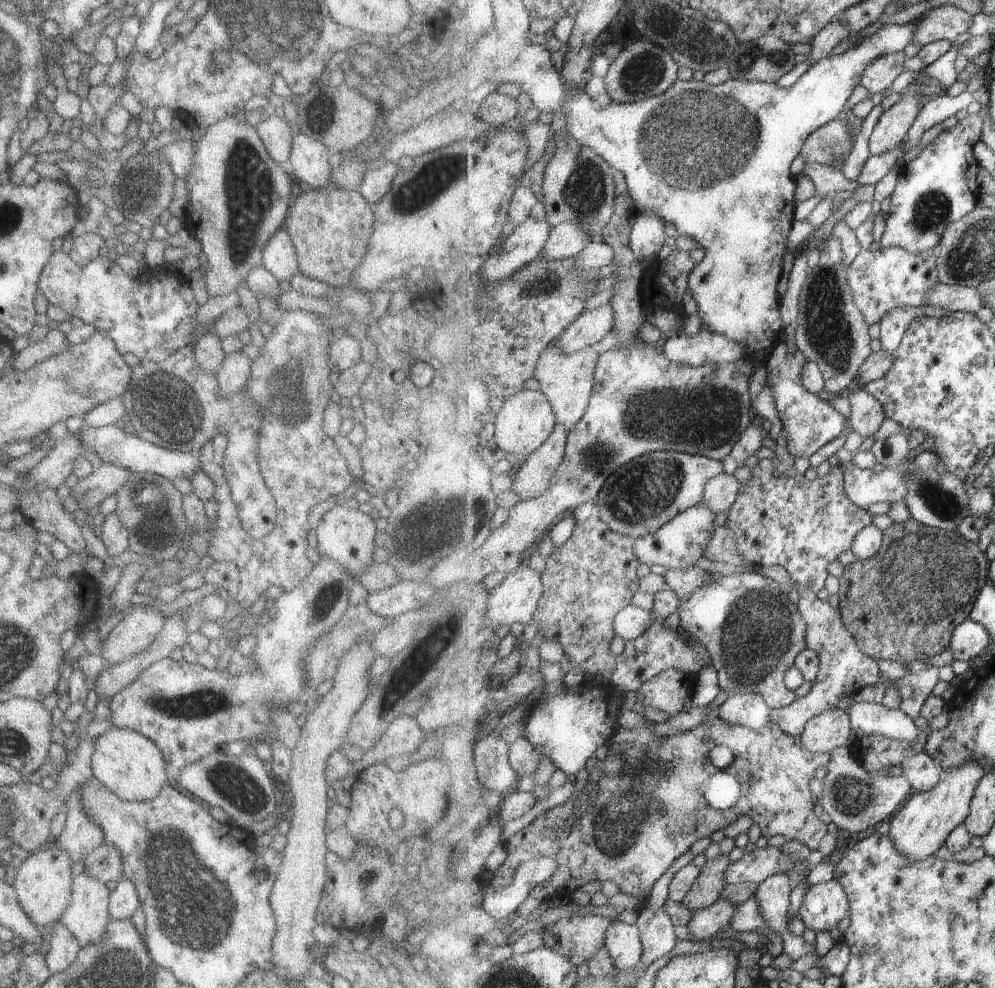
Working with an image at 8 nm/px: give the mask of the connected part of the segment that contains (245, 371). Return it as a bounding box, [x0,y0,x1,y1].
[214,350,251,397]

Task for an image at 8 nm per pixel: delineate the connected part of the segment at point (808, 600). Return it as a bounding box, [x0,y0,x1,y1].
[771,589,881,737]

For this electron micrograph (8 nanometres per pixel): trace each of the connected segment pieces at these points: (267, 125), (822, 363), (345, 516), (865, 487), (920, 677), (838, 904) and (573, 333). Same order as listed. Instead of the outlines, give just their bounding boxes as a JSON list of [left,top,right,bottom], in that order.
[[254,113,294,166],[796,236,872,396],[315,506,376,578],[840,462,910,508],[888,667,939,718],[799,879,850,932],[552,303,616,354]]

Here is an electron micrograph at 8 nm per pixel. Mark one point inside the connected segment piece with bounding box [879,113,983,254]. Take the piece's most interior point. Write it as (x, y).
(939, 187)

